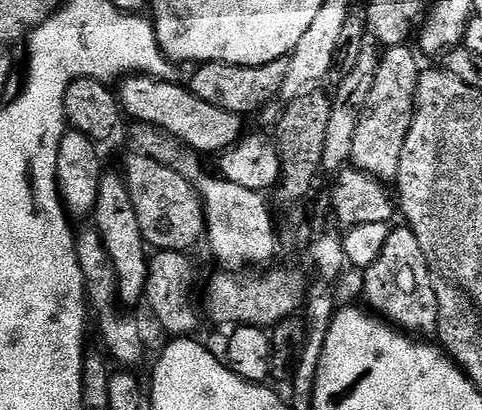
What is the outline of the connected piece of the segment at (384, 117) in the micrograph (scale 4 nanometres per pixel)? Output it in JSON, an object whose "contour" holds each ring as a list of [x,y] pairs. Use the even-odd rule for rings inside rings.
{"contour":[[[395,44],[381,53],[372,98],[368,98],[368,106],[360,118],[360,126],[356,126],[356,139],[352,142],[350,164],[383,182],[397,181],[400,154],[404,154],[404,142],[408,130],[412,130],[420,67],[419,53],[411,48],[406,44]]]}

